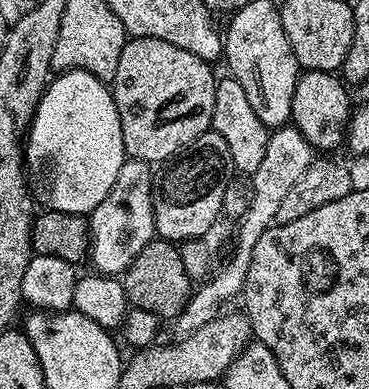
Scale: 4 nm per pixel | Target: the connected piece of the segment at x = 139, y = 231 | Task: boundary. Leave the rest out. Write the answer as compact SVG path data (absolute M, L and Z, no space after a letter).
M134 159L124 160L121 171L117 171L117 183L109 187L109 195L97 203L89 215L91 247L89 261L94 272L104 275L122 275L141 249L156 236L151 178L153 169L148 162Z

